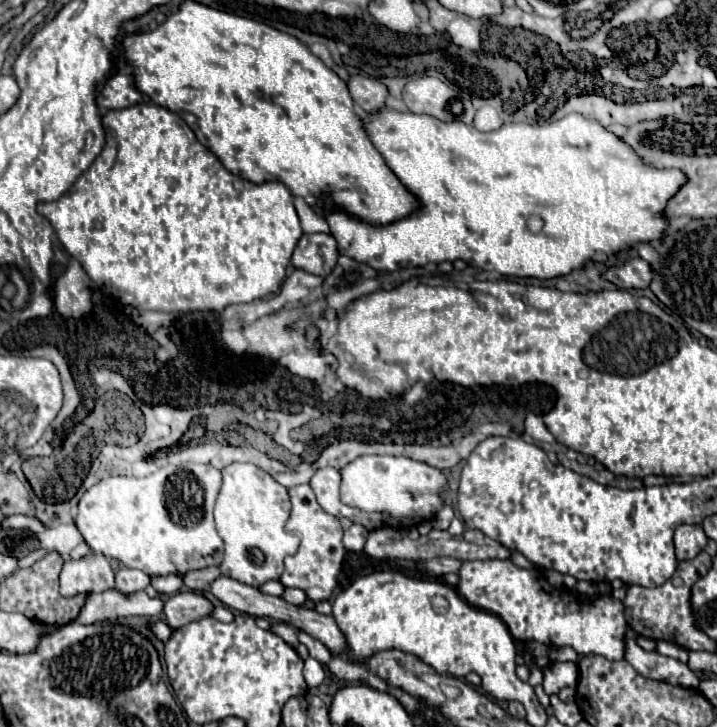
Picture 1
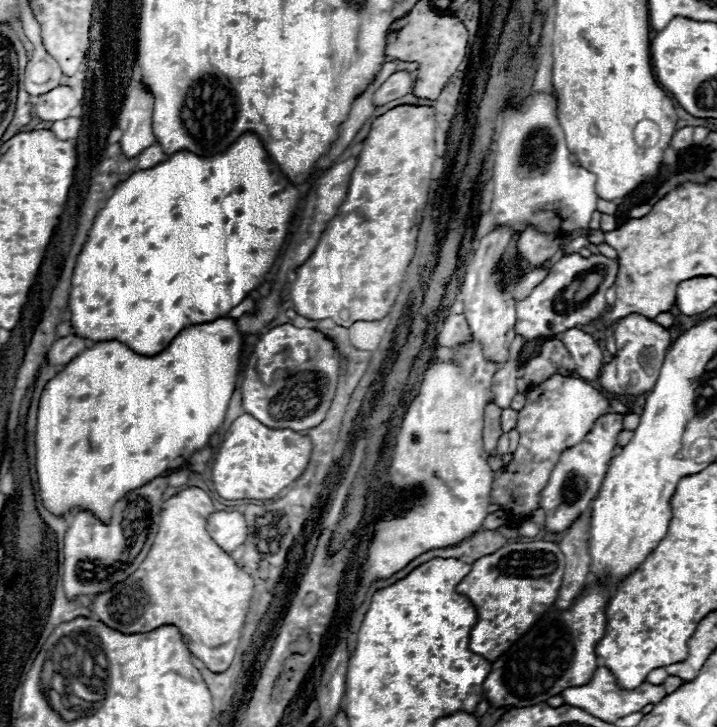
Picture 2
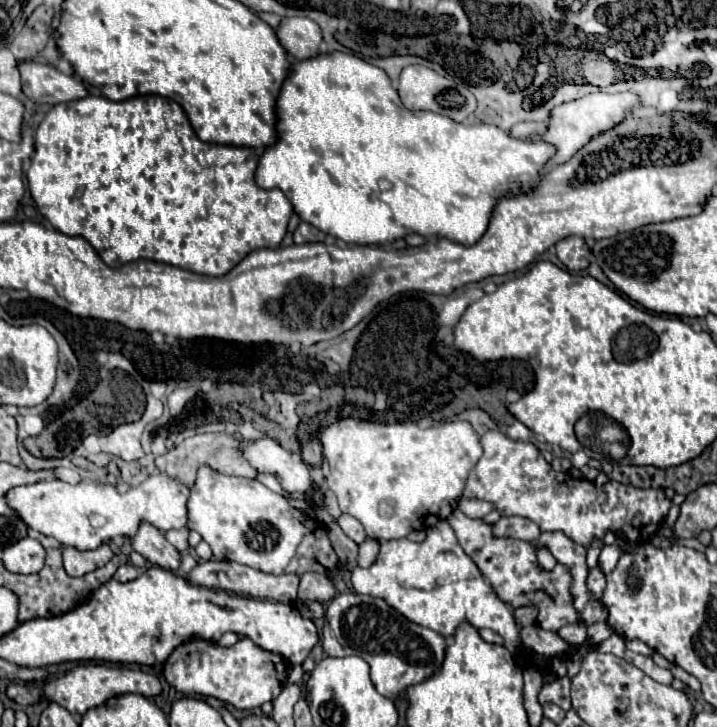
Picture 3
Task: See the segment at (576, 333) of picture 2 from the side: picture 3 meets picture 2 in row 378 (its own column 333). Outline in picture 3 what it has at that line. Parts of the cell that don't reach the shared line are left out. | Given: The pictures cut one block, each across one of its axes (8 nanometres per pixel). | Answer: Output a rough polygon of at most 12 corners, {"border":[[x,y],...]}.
{"border":[[322,574],[300,576],[300,600],[330,602],[334,584]]}

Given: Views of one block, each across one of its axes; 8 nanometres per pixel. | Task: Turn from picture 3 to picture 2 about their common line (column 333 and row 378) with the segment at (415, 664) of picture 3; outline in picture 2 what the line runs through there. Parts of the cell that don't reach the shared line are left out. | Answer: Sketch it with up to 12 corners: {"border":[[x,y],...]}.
{"border":[[644,316],[618,320],[600,374],[614,396],[652,390],[672,342]]}

